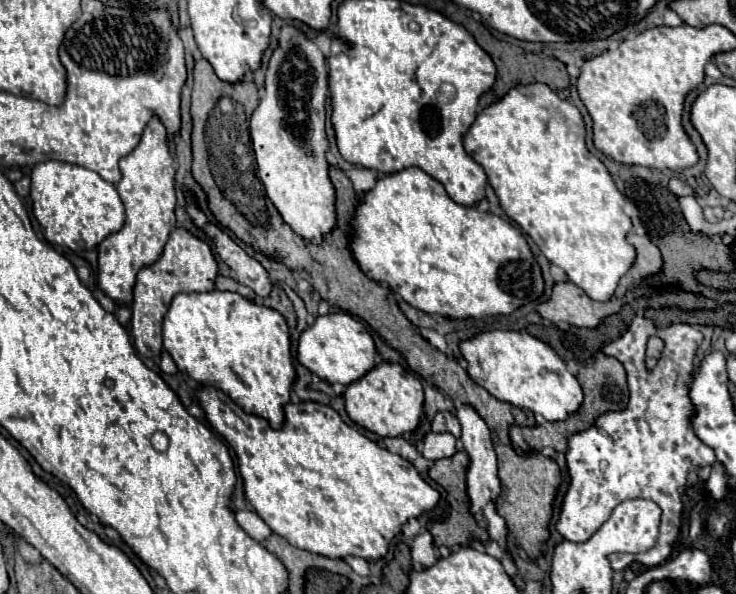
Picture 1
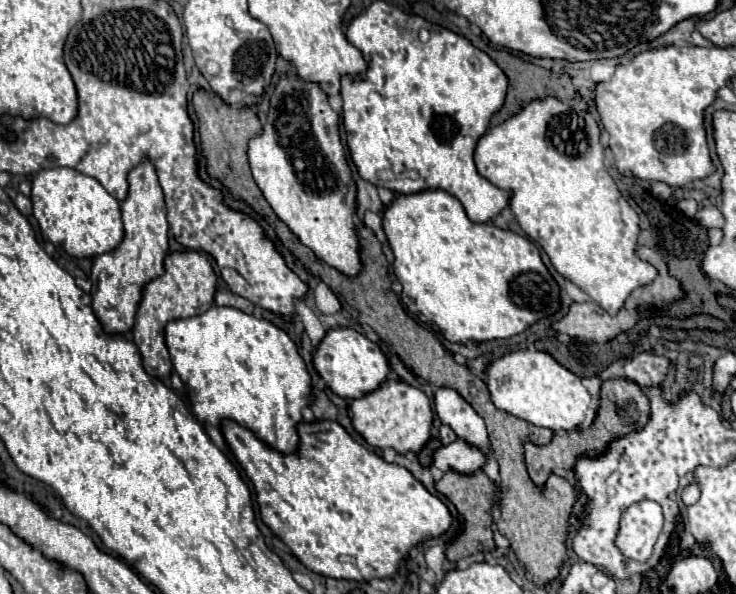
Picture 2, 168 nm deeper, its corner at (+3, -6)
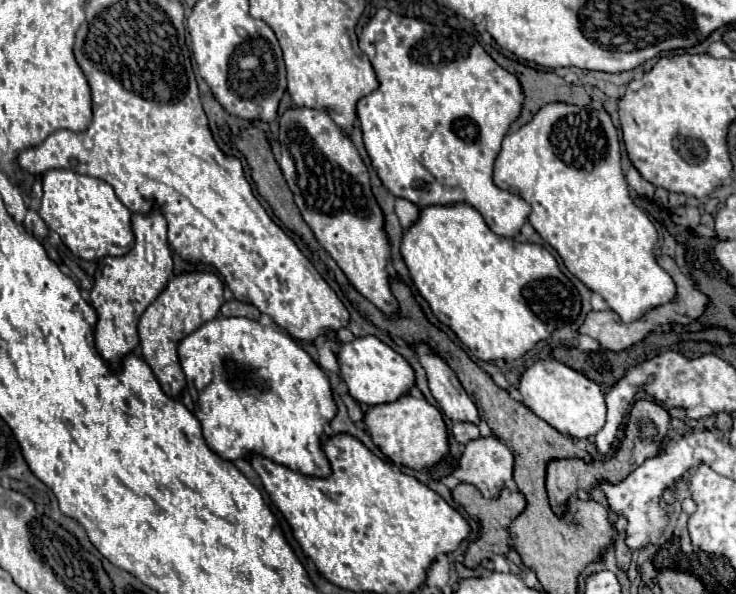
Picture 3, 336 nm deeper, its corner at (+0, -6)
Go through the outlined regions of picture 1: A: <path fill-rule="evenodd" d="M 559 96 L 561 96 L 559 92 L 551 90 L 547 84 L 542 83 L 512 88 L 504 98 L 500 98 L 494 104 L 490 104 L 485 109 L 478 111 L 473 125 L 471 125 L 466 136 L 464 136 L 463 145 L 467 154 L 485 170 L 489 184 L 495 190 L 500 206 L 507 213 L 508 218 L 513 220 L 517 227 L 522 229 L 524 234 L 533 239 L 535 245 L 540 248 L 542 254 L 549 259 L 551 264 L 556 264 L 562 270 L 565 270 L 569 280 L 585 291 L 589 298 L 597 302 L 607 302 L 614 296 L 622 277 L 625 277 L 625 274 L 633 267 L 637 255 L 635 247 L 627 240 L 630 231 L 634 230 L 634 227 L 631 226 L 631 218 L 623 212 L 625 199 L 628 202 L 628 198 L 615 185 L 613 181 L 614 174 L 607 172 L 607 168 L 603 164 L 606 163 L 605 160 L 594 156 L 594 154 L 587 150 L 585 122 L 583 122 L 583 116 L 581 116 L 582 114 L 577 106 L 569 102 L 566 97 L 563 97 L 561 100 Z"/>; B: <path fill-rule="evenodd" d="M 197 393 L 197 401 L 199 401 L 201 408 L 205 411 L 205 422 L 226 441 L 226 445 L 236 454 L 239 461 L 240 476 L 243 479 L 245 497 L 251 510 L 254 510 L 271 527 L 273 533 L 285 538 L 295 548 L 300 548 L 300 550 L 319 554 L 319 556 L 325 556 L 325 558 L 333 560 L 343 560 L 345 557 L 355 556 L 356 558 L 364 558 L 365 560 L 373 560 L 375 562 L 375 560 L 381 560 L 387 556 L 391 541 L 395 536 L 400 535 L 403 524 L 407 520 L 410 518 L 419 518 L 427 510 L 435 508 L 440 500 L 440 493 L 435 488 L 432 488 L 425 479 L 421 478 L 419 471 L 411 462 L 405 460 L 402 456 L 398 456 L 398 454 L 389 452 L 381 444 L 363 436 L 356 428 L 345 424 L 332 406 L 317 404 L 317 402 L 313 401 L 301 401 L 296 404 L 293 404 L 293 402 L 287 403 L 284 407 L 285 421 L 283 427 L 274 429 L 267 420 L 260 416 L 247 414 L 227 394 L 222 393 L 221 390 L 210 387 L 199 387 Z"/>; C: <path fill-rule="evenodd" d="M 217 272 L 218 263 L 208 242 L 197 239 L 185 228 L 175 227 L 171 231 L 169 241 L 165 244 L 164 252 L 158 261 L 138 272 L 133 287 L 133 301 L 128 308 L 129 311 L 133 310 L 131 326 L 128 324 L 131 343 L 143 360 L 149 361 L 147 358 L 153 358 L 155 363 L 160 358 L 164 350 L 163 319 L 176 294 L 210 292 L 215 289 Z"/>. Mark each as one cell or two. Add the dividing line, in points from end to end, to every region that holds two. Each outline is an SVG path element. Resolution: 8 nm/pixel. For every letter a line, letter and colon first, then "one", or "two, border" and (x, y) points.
A: one
B: one
C: one

